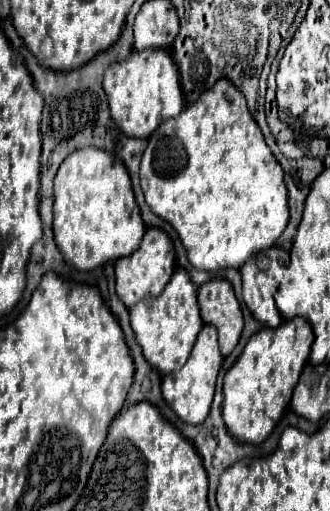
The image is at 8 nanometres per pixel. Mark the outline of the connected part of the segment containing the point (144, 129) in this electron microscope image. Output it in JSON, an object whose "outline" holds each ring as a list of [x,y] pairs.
{"outline":[[[158,49],[158,51],[132,51],[132,55],[120,63],[112,63],[106,73],[104,73],[104,91],[108,97],[108,107],[110,107],[110,117],[114,119],[114,123],[128,135],[128,137],[136,137],[136,139],[148,139],[154,129],[160,125],[160,121],[164,119],[164,107],[184,107],[184,97],[182,97],[182,89],[180,89],[180,81],[178,81],[178,71],[176,65],[172,61],[172,57],[168,55],[168,51]]]}

